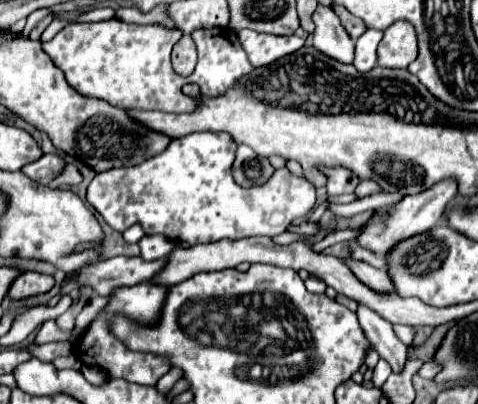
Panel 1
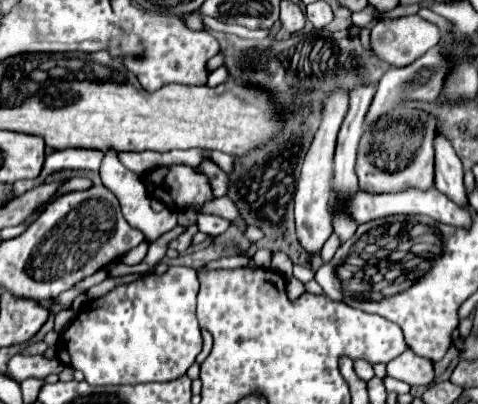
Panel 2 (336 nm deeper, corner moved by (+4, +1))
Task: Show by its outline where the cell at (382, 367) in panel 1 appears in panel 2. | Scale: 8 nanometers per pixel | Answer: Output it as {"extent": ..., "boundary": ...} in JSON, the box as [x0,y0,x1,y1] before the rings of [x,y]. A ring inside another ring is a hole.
{"extent":[386,348,434,386],"boundary":[[[408,348],[404,350],[404,354],[388,362],[386,370],[388,370],[388,376],[402,380],[410,386],[428,386],[434,378],[432,362],[428,362],[426,358],[420,358],[416,352]]]}

